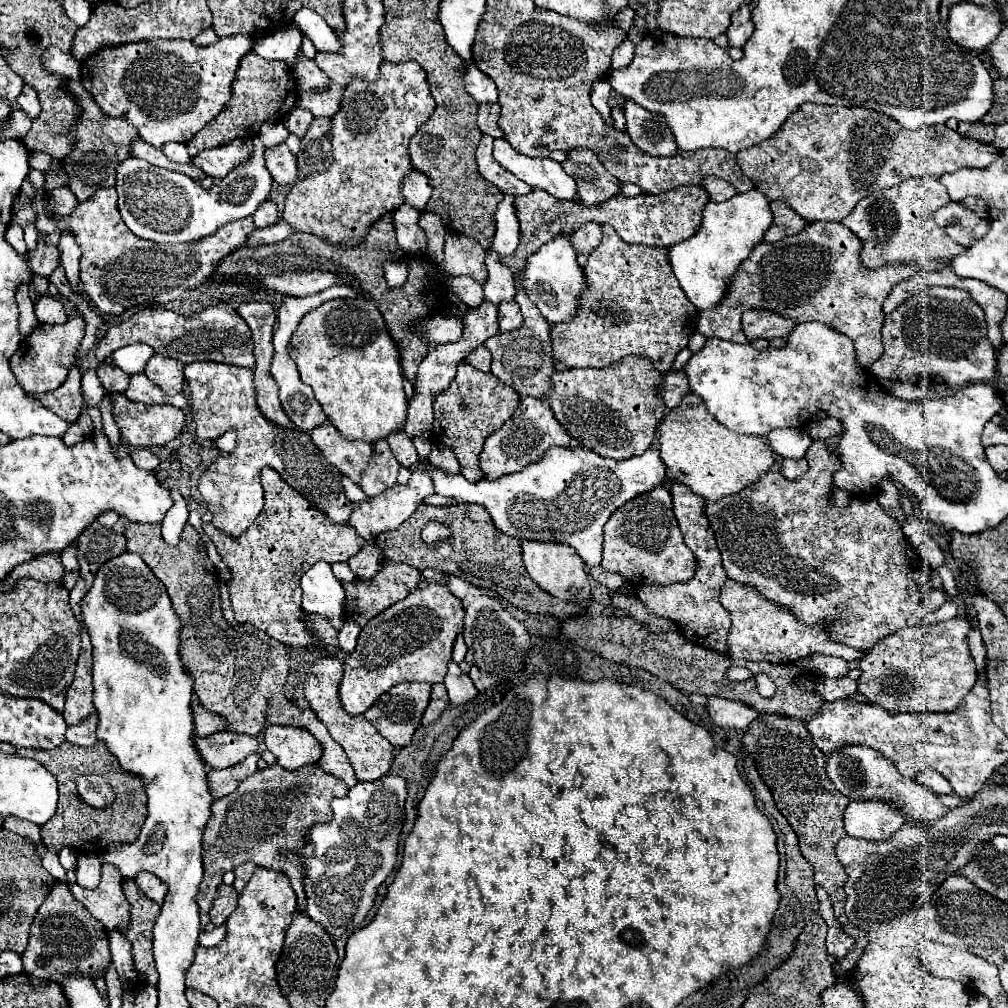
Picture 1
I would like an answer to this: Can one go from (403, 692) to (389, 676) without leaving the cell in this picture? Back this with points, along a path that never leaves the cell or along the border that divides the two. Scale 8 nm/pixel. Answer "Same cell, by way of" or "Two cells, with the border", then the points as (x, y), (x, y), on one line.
Two cells, with the border (364, 716), (368, 709), (386, 691), (395, 687), (398, 683), (403, 683), (404, 681), (426, 682), (431, 684), (431, 686)

